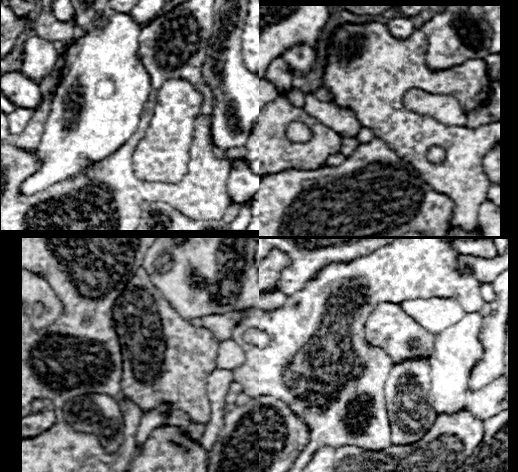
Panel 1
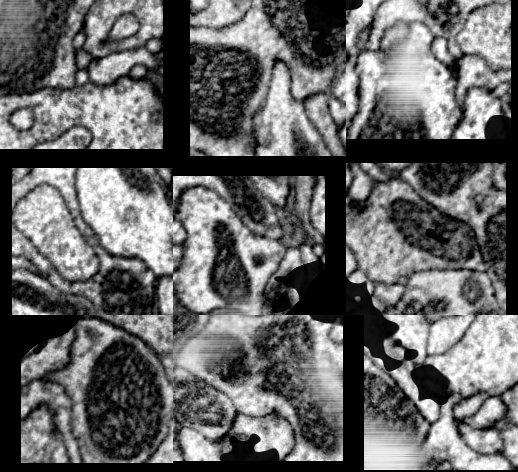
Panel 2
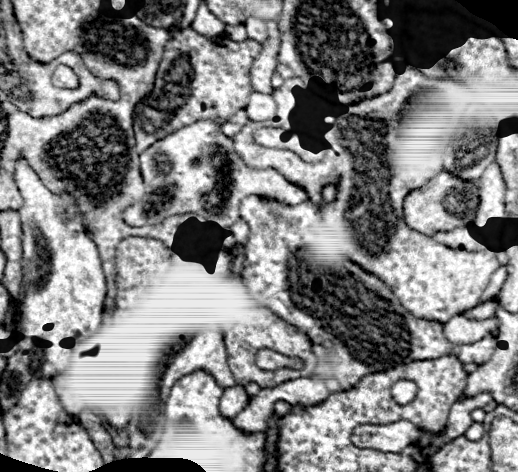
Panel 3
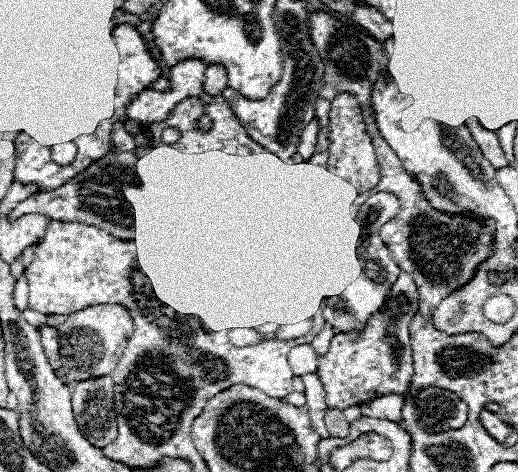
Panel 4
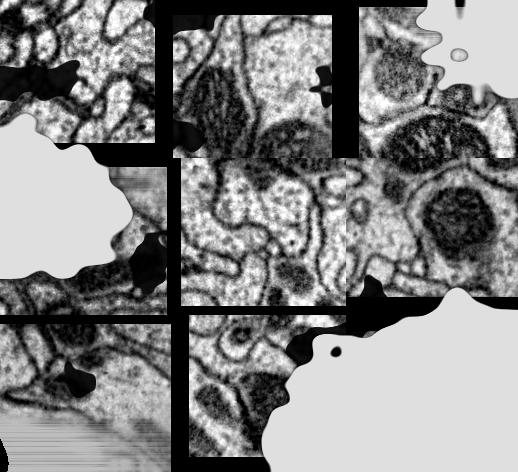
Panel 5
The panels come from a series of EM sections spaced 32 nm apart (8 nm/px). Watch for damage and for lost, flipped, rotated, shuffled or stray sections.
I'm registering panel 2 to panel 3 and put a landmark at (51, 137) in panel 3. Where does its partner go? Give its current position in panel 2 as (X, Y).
(238, 48)

